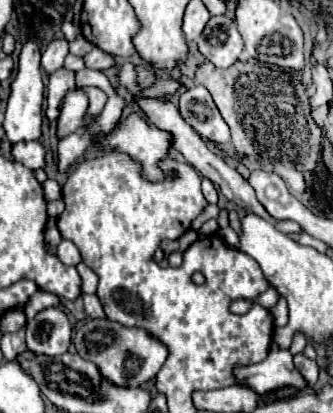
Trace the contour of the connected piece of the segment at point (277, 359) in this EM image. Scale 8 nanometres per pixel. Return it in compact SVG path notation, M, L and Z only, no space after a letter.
M282 348L272 350L268 358L258 364L236 368L234 374L242 380L242 384L252 386L252 390L256 390L258 394L266 394L284 386L292 386L306 394L316 394L316 390L296 370L290 350Z

